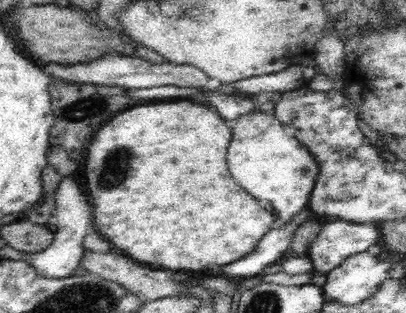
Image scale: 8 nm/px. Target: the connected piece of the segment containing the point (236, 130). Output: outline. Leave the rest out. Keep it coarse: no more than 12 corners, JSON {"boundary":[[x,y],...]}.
{"boundary":[[275,113],[227,120],[233,180],[293,220],[319,163]]}

